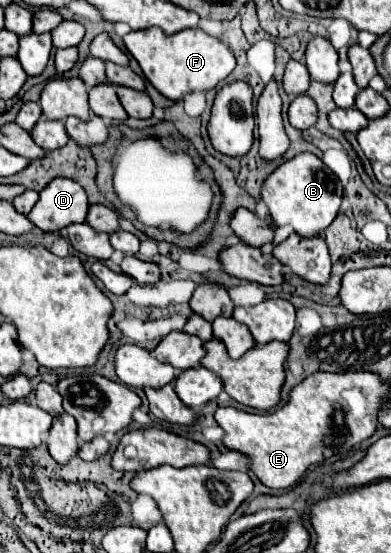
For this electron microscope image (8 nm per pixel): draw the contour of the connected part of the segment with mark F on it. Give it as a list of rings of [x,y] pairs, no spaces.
[[[146,28],[126,34],[124,44],[140,64],[146,80],[162,96],[174,102],[182,100],[184,94],[188,92],[196,92],[196,90],[206,92],[216,88],[236,66],[230,48],[222,40],[208,36],[200,28],[188,28],[184,32],[176,32],[174,36],[166,36],[160,28]]]

